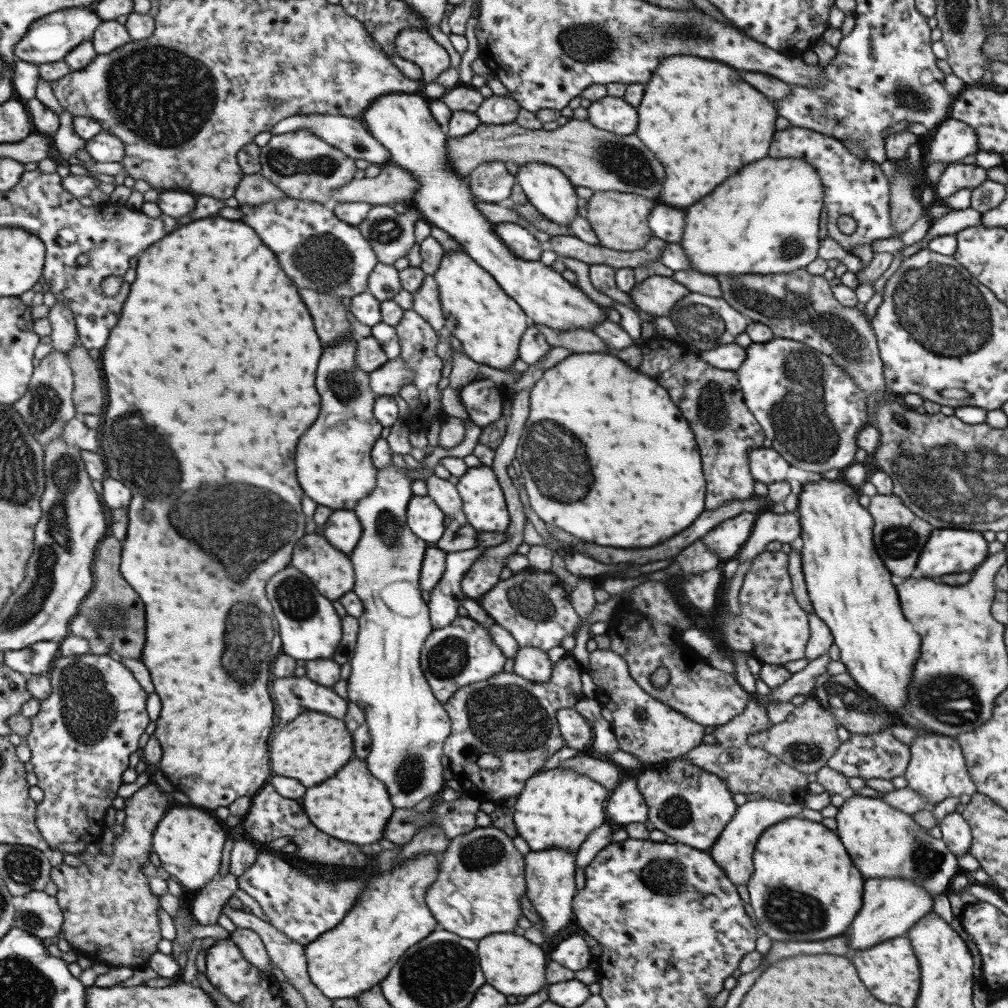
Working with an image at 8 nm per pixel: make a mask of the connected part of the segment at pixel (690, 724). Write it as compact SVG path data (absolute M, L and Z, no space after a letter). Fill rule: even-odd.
M597 649L590 653L586 672L596 684L594 699L612 714L611 727L617 736L619 748L633 754L639 762L649 766L672 761L702 744L704 727L650 696L632 678L629 664L616 652Z

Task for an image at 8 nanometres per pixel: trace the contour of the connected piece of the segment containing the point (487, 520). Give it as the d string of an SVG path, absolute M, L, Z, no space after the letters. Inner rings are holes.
M486 465L468 467L467 471L459 476L459 481L455 485L462 499L463 513L478 533L506 532L506 528L510 524L510 515L508 515L508 509L506 508L503 488L492 467Z

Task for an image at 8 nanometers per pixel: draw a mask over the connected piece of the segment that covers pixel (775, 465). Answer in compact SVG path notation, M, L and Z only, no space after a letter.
M772 448L754 449L749 454L752 478L755 482L762 482L762 484L784 481L790 465L787 460L784 460L783 456L780 456L779 452Z

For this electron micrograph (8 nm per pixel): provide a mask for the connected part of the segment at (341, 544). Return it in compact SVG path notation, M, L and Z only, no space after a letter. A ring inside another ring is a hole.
M338 509L333 510L328 518L324 536L334 548L349 555L356 548L362 531L362 525L353 510Z

